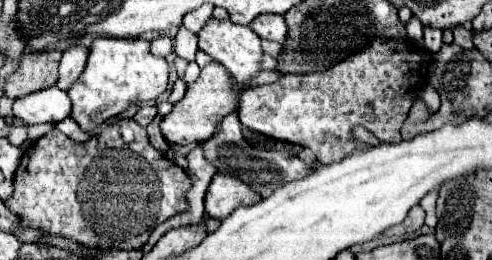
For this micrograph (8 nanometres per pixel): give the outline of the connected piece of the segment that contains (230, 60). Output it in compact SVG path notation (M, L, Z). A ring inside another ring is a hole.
M210 19L198 33L198 47L208 53L214 61L222 63L228 73L236 79L240 87L246 87L248 79L260 71L260 61L262 61L262 47L260 47L260 37L254 35L254 31L246 25L236 25L230 19Z

